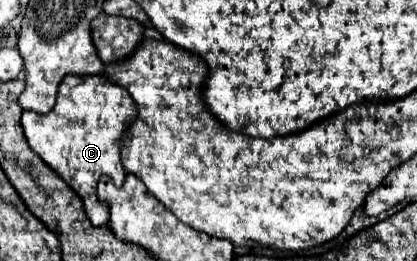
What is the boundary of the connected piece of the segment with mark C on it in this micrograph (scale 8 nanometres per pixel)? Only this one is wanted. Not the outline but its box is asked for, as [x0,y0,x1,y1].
[22,74,138,226]

